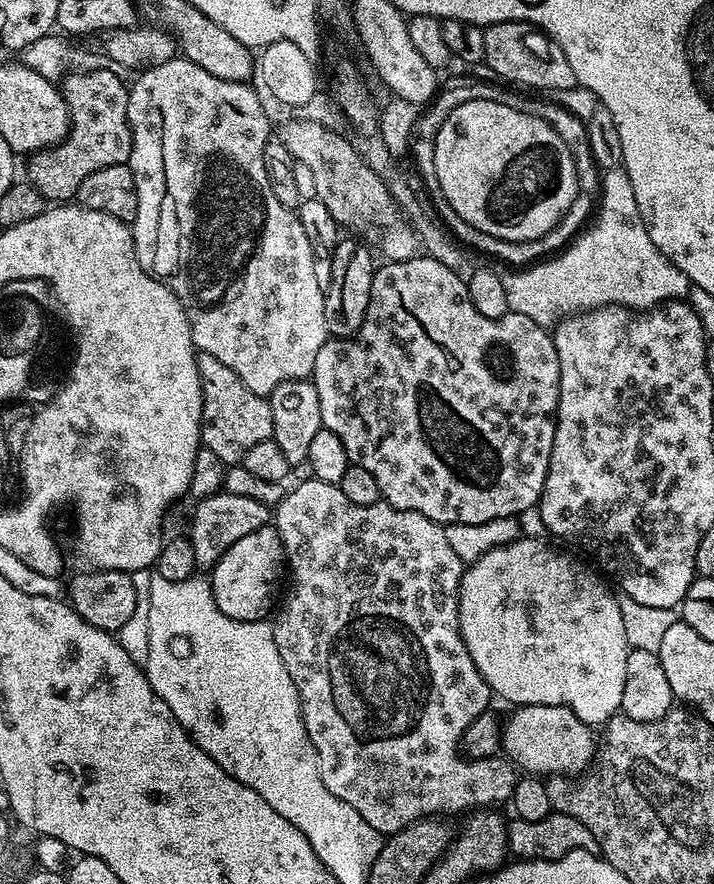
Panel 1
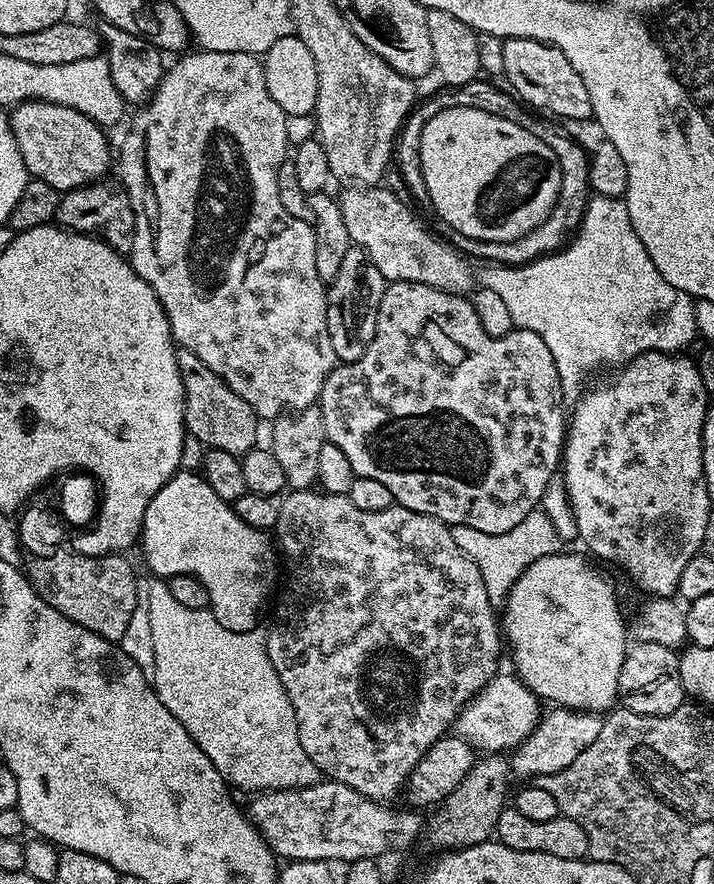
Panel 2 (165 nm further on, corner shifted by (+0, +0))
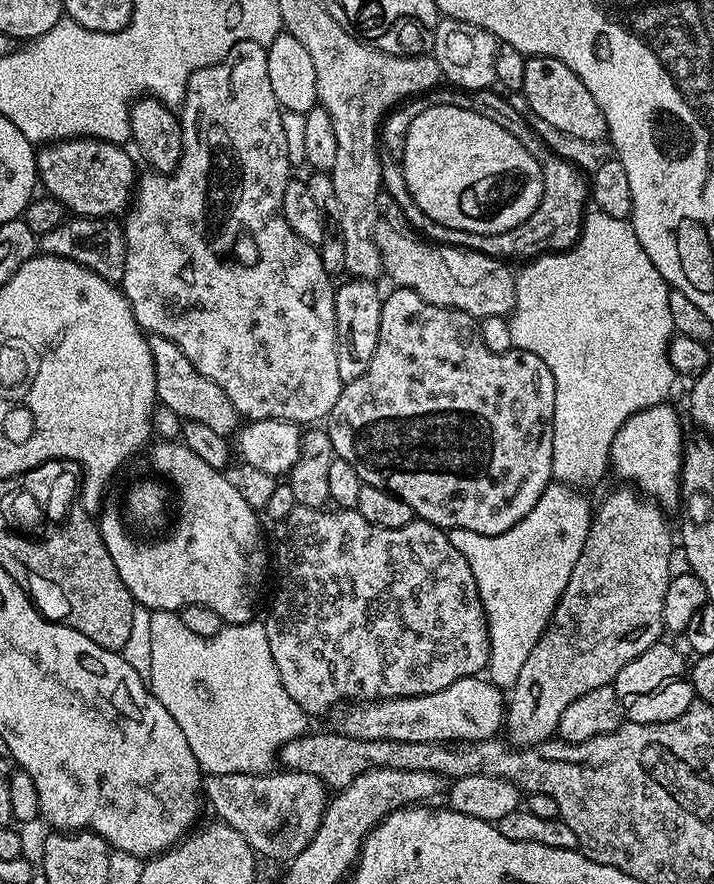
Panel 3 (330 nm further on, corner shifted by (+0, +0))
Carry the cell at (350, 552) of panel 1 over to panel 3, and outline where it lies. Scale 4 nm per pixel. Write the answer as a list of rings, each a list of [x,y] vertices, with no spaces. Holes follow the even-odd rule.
[[[298,506],[285,520],[275,525],[274,564],[275,567],[276,564],[280,567],[280,585],[276,588],[272,609],[269,610],[268,617],[263,617],[262,623],[266,630],[266,642],[270,642],[274,666],[278,666],[278,678],[282,678],[282,686],[286,686],[286,694],[290,694],[294,702],[298,702],[305,714],[315,718],[327,708],[335,709],[345,702],[392,700],[395,696],[425,696],[438,690],[446,690],[446,686],[467,676],[480,676],[487,669],[490,658],[488,623],[484,617],[482,598],[478,594],[474,574],[470,574],[470,562],[466,562],[466,558],[458,554],[447,531],[419,518],[413,518],[406,526],[398,526],[398,530],[382,530],[382,526],[366,522],[366,518],[362,518],[362,514],[355,510],[328,511],[324,508]]]

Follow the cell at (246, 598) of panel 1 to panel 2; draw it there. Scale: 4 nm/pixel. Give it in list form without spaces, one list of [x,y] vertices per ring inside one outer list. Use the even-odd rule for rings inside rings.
[[[177,471],[164,483],[162,490],[154,494],[150,506],[146,506],[138,548],[144,551],[144,560],[152,571],[148,572],[153,577],[196,576],[198,582],[206,586],[206,594],[210,594],[210,611],[222,626],[226,626],[226,630],[250,632],[259,625],[256,623],[260,620],[260,611],[276,584],[278,552],[273,537],[265,529],[247,524],[229,501],[218,498],[218,494],[210,490],[203,475]]]

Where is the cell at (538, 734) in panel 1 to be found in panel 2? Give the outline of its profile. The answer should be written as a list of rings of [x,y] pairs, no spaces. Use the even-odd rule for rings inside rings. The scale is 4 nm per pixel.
[[[497,674],[492,681],[483,685],[477,691],[474,699],[461,708],[454,721],[455,735],[460,736],[476,750],[484,754],[504,754],[509,750],[515,750],[523,745],[525,738],[536,729],[542,715],[541,701],[535,692],[529,690],[528,685],[523,684],[515,675],[503,676]]]

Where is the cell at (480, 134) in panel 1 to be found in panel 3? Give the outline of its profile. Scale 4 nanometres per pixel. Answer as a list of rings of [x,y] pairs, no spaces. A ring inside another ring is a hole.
[[[429,104],[426,110],[422,110],[422,114],[418,114],[418,118],[414,118],[410,122],[410,130],[406,130],[404,139],[403,165],[406,190],[410,190],[410,198],[414,198],[414,202],[418,206],[418,210],[422,210],[422,214],[426,214],[434,222],[442,222],[442,226],[450,226],[454,230],[466,230],[481,237],[505,232],[526,222],[526,218],[530,218],[530,214],[534,214],[544,189],[542,172],[534,154],[530,154],[530,150],[526,150],[526,146],[522,146],[522,142],[518,142],[518,138],[514,138],[514,134],[510,134],[510,130],[502,130],[502,126],[498,126],[498,122],[490,122],[490,118],[482,118],[482,114],[474,114],[470,110],[462,110],[458,106],[449,104]]]

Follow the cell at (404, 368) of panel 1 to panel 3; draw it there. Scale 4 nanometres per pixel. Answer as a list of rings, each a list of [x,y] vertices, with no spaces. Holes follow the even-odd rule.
[[[399,286],[383,297],[382,322],[378,330],[378,346],[374,349],[374,358],[362,378],[354,378],[354,382],[343,385],[338,402],[334,402],[334,410],[326,417],[326,431],[337,457],[350,466],[358,474],[358,478],[370,486],[384,488],[393,492],[402,502],[412,507],[413,513],[429,524],[435,524],[445,530],[461,528],[474,530],[483,536],[502,534],[517,524],[530,510],[534,510],[534,502],[542,498],[552,479],[552,459],[554,458],[554,442],[552,427],[554,426],[554,374],[550,374],[550,366],[538,358],[538,354],[513,350],[494,354],[486,350],[486,342],[480,337],[480,326],[477,317],[466,314],[457,308],[438,306],[423,300],[419,294],[409,288]]]

